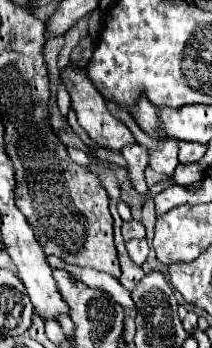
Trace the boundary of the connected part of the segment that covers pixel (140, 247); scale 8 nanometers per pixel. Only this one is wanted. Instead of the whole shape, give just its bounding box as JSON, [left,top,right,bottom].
[125,238,149,264]

